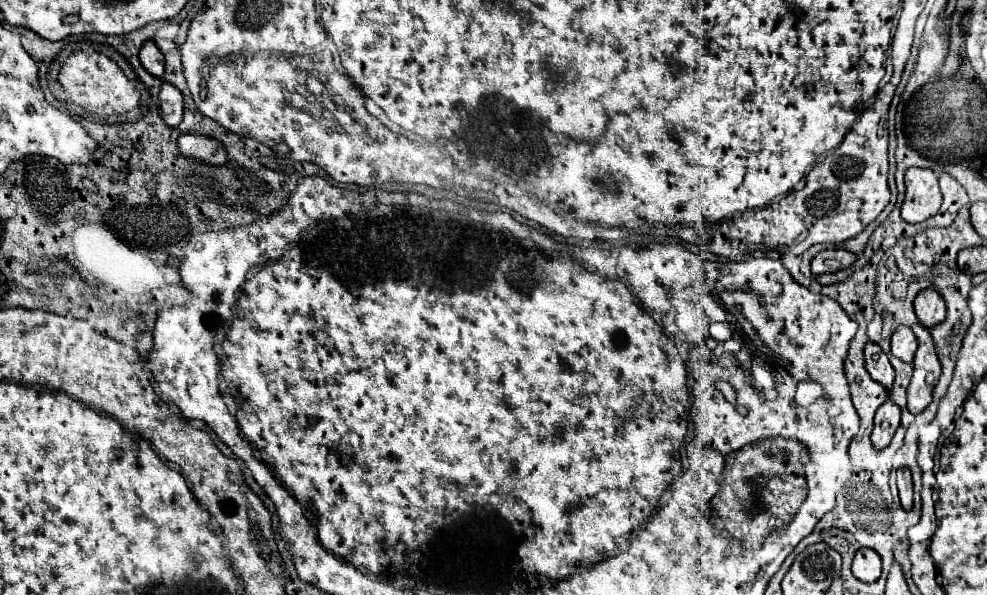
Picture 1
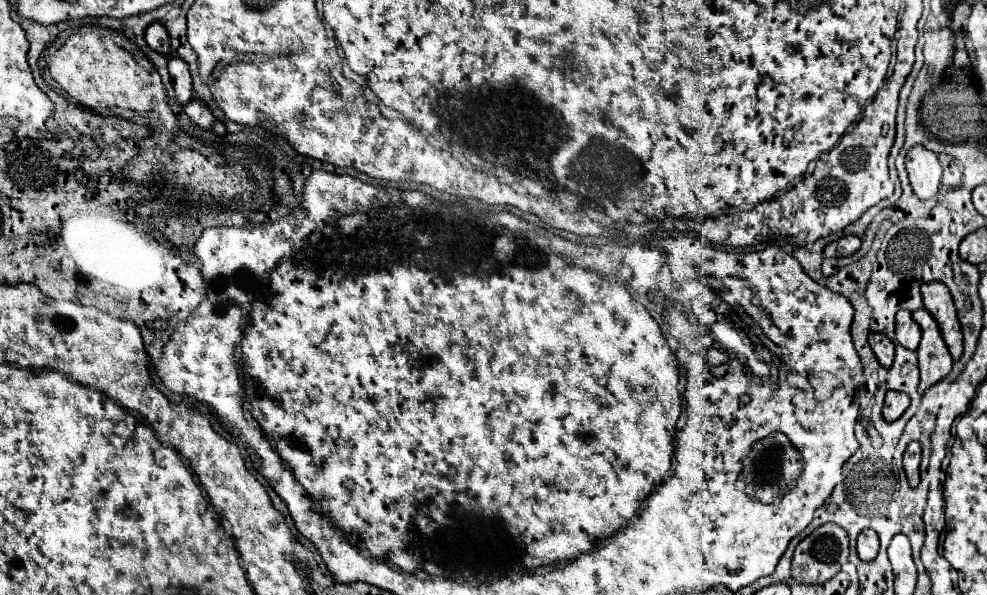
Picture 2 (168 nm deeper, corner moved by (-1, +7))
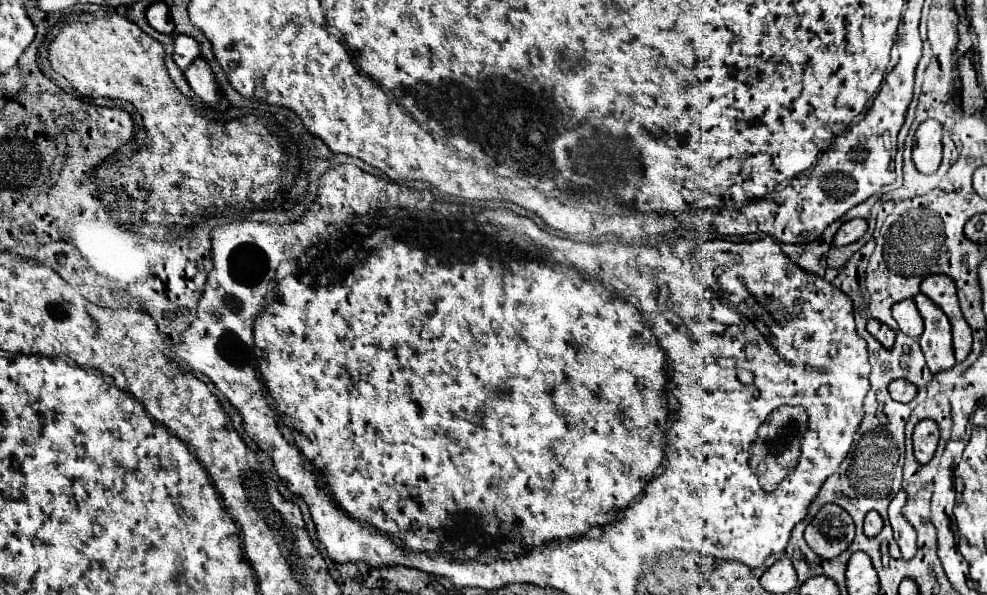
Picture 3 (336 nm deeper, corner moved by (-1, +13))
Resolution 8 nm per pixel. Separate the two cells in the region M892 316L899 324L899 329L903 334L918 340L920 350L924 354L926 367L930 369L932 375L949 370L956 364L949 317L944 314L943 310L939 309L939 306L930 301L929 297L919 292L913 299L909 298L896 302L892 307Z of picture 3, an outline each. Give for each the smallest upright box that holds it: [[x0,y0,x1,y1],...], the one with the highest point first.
[[912,292,956,375],[892,298,924,340]]

